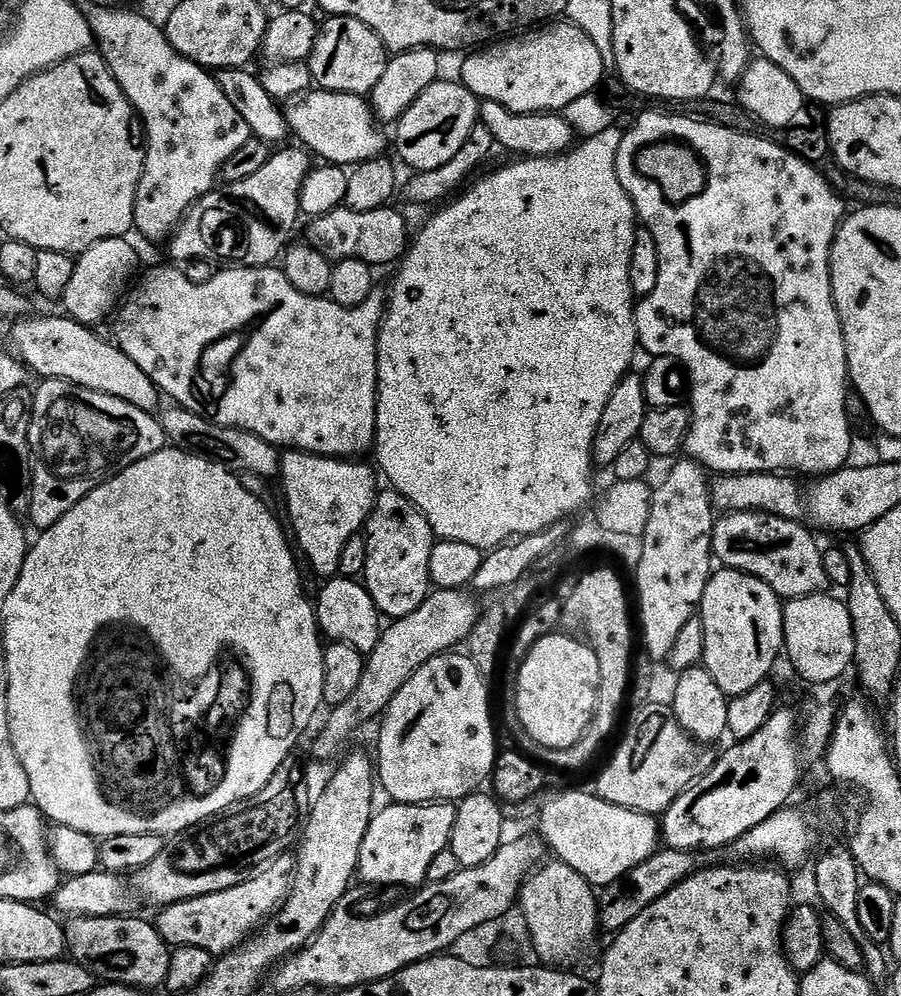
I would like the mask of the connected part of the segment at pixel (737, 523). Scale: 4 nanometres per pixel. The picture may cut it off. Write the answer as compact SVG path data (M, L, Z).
M729 512L717 519L712 531L712 555L723 567L745 572L766 582L766 586L773 588L776 595L785 601L797 600L823 593L829 587L826 570L822 566L824 553L812 536L815 536L813 529L799 520L778 518L769 512Z

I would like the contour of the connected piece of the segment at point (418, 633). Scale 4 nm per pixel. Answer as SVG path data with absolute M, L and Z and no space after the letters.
M436 588L429 591L428 597L414 610L414 614L406 614L401 620L392 620L381 631L378 646L367 653L362 679L354 694L346 698L339 706L331 709L327 714L328 721L324 729L316 736L312 744L312 752L320 760L328 760L331 756L341 755L340 747L359 730L363 724L372 719L383 717L390 702L406 686L408 679L426 662L436 656L451 653L455 644L467 641L468 635L474 630L476 620L480 617L481 609L476 608L477 597L471 591L458 588Z

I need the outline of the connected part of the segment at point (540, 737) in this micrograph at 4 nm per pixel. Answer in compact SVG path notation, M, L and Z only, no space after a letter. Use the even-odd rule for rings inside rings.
M553 634L544 636L528 651L525 660L519 661L520 673L516 676L516 716L524 727L523 735L534 744L550 750L566 750L582 738L590 726L592 715L596 713L596 699L600 693L598 674L598 654L594 654L591 644L572 636Z

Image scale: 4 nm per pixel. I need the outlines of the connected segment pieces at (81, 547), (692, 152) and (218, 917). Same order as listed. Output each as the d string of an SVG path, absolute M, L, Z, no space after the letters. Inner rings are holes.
M165 446L165 448L163 448L163 450L161 450L161 452L159 452L159 453L158 453L158 454L150 454L150 458L142 458L142 459L141 459L141 460L139 460L139 461L138 461L138 462L134 462L134 463L133 463L133 464L132 464L132 465L131 465L131 466L130 466L130 467L128 467L128 468L123 468L123 470L122 470L122 471L120 471L120 472L119 472L119 474L118 474L118 475L116 475L116 476L111 476L111 478L109 478L109 480L107 480L107 482L105 482L105 483L104 483L104 484L103 484L103 485L102 485L102 486L98 486L98 487L97 487L97 488L96 488L96 489L95 489L95 490L94 490L94 491L93 491L93 492L91 492L91 493L90 493L90 494L86 494L86 498L82 498L82 502L78 502L78 503L77 503L77 504L75 504L75 505L74 505L74 507L72 507L72 508L71 508L71 510L69 510L69 512L67 512L67 513L66 513L66 514L65 514L65 516L63 516L63 517L62 517L62 519L60 519L60 520L59 520L59 521L58 521L58 522L54 522L54 526L50 526L50 527L49 527L49 528L46 528L46 529L43 529L43 531L41 531L41 532L40 532L40 533L39 533L39 535L37 535L37 536L40 536L40 537L38 537L38 538L37 538L37 540L35 540L35 539L33 539L33 540L32 540L32 541L31 541L31 544L30 544L30 547L29 547L29 549L28 549L28 556L27 556L27 557L26 557L26 558L25 558L25 560L24 560L24 565L23 565L23 566L22 566L22 574L21 574L21 575L20 575L20 577L19 577L19 578L18 578L18 582L17 582L17 583L16 583L16 585L15 585L15 586L14 586L14 590L10 590L10 598L6 598L6 602L5 602L5 603L4 603L4 605L3 605L3 606L2 606L2 612L4 612L4 648L2 648L2 654L3 654L3 655L4 655L4 657L5 657L5 658L6 658L6 666L7 666L7 667L8 667L8 725L9 725L9 726L10 726L10 738L11 738L11 739L12 739L12 745L13 745L13 746L14 746L14 750L15 750L15 751L16 751L16 753L17 753L17 754L18 754L18 758L19 758L19 759L20 759L20 761L21 761L21 762L22 762L22 766L23 766L23 767L24 767L24 769L25 769L25 770L26 770L26 778L30 778L30 790L31 790L31 791L32 791L32 794L31 794L31 797L30 797L30 800L31 800L31 803L32 803L32 804L33 804L33 805L35 805L35 807L37 807L37 808L39 808L39 809L40 809L40 811L41 811L41 812L43 812L43 813L44 813L44 815L45 815L45 817L47 817L47 819L48 819L48 820L49 820L49 821L51 821L51 823L52 823L52 824L53 824L53 825L56 825L56 826L59 826L59 827L62 827L62 828L73 828L73 829L74 829L74 830L82 830L82 834L86 834L86 835L87 835L87 836L95 836L95 837L97 837L97 838L103 838L103 837L105 837L105 836L117 836L117 835L118 835L118 834L154 834L154 835L155 835L155 836L163 836L163 837L165 837L165 838L176 838L176 837L179 837L179 836L180 836L180 835L181 835L181 834L184 834L184 833L187 833L187 832L188 832L188 831L189 831L189 830L192 830L192 829L195 829L195 828L196 828L196 827L197 827L197 826L200 826L200 825L203 825L203 824L204 824L204 823L205 823L205 822L208 822L208 821L211 821L211 820L212 820L212 819L213 819L213 818L216 818L216 817L219 817L219 816L220 816L220 815L221 815L221 814L223 814L223 813L225 813L225 812L227 812L227 811L228 811L228 809L229 809L229 808L230 808L230 807L231 807L231 804L240 804L240 803L241 803L241 802L243 802L243 800L245 800L245 799L246 799L246 798L250 798L250 797L251 797L251 796L253 796L253 795L254 795L254 794L258 794L258 790L262 790L262 789L263 789L263 788L264 788L264 787L265 787L265 786L266 786L266 782L270 782L270 778L274 778L274 774L278 774L278 766L282 766L282 762L286 762L286 761L287 761L287 760L289 760L289 759L290 759L290 757L291 757L291 756L292 756L292 755L293 755L293 753L295 753L295 752L292 752L292 751L294 751L294 750L295 750L295 748L296 748L296 739L298 739L298 738L299 738L299 736L300 736L300 735L302 735L302 734L303 734L303 732L304 732L304 731L306 731L306 730L307 730L307 728L308 728L308 723L310 723L310 722L311 722L311 720L312 720L312 719L314 719L314 718L315 718L315 716L316 716L316 711L318 711L318 710L319 710L319 708L322 708L322 705L323 705L323 704L324 704L324 695L323 695L323 694L322 694L322 682L323 682L323 681L324 681L324 648L323 648L323 647L322 647L322 643L321 643L321 644L320 644L320 640L321 640L321 641L322 641L322 633L321 633L321 631L320 631L320 629L319 629L319 627L318 627L318 625L317 625L317 623L316 623L316 610L315 610L315 607L314 607L314 604L313 604L313 601L312 601L312 600L311 600L311 599L310 599L310 596L309 596L309 600L308 600L308 596L307 596L307 594L306 594L306 593L304 593L304 584L303 584L303 582L302 582L302 581L300 581L300 568L299 568L299 566L298 566L298 565L296 565L296 560L295 560L295 558L294 558L294 557L292 557L292 548L293 548L293 545L292 545L292 544L291 544L291 543L290 543L290 540L289 540L289 544L290 544L290 545L288 545L288 540L287 540L287 538L286 538L286 537L284 537L284 532L283 532L283 530L282 530L282 529L280 529L280 524L279 524L279 522L278 522L278 521L276 521L276 516L275 516L275 514L274 514L274 513L272 513L272 512L271 512L271 510L270 510L270 509L268 509L268 508L267 508L267 506L266 506L266 505L264 505L264 504L263 504L263 502L262 502L262 501L260 501L260 500L259 500L259 498L258 498L258 497L256 497L256 496L255 496L255 494L254 494L254 493L252 493L252 492L248 492L248 488L247 488L247 486L246 486L246 485L244 485L244 484L243 484L243 482L242 482L242 481L240 481L240 480L239 480L239 479L240 479L240 480L243 480L243 479L241 479L241 477L240 477L240 476L239 476L239 475L237 475L237 473L236 473L236 472L235 472L235 471L233 471L233 469L230 469L230 468L225 468L225 467L224 467L224 465L222 465L222 464L218 464L218 463L216 463L216 461L215 461L215 460L209 460L209 459L208 459L208 457L207 457L207 456L195 456L195 455L194 455L194 454L190 454L190 453L189 453L189 452L184 452L184 451L183 451L183 450L182 450L182 449L180 449L180 448L173 448L173 447L171 447L171 446ZM227 795L230 795L230 796L233 796L233 797L232 797L232 798L230 798L230 799L229 799L229 800L228 800L228 799L226 799L226 798L225 798L225 797L226 797L226 796L227 796ZM168 798L170 798L170 802L174 802L174 804L176 804L176 802L180 802L180 804L182 804L182 806L184 806L184 808L172 808L172 812L164 812L164 816L156 816L156 810L158 810L158 812L160 812L160 810L162 810L162 808L160 808L160 804L164 804L164 802L168 802Z
M656 128L652 138L638 144L632 154L626 154L626 166L632 166L632 178L640 178L640 186L644 182L656 186L664 202L694 202L700 188L708 186L708 152L702 154L698 144L682 134L682 128Z
M284 858L273 860L271 864L259 869L254 879L242 882L242 886L230 886L230 890L218 890L218 894L202 894L198 898L163 905L157 911L160 913L156 918L154 917L154 925L158 934L172 948L198 946L198 950L206 950L214 958L233 952L253 934L259 933L265 923L279 912L281 904L288 897L290 864L286 861L287 859Z

